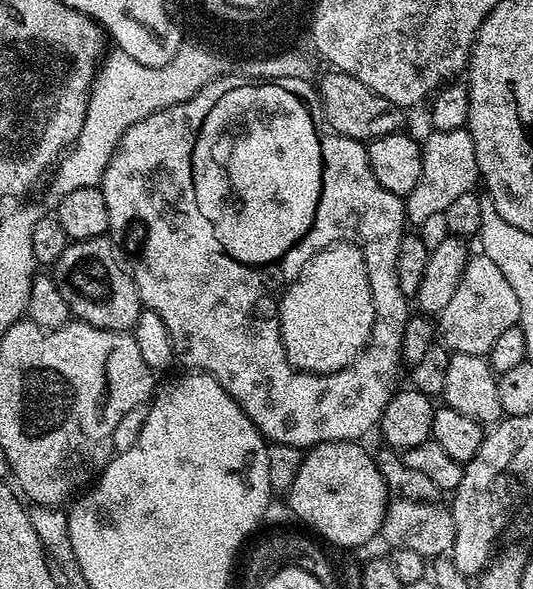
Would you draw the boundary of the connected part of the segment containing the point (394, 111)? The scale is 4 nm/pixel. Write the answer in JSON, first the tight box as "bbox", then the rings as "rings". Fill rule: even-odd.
{"bbox":[318,70,405,144],"rings":[[[328,70],[318,83],[323,119],[333,133],[348,136],[350,141],[368,144],[380,136],[399,133],[405,126],[405,111],[391,101],[374,94],[360,80],[342,71]]]}

